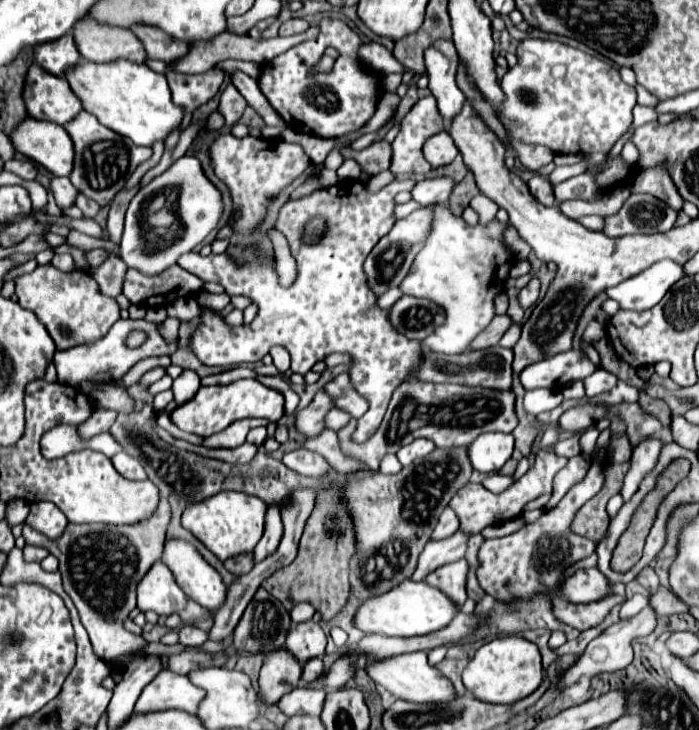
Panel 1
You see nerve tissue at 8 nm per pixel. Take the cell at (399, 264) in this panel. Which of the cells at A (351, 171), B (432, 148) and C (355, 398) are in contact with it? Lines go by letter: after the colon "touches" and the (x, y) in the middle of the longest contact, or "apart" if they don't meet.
A: apart
B: apart
C: apart

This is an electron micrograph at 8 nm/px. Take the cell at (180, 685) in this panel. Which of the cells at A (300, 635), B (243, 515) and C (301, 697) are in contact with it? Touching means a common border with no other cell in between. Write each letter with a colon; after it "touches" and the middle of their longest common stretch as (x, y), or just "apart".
A: apart
B: apart
C: apart

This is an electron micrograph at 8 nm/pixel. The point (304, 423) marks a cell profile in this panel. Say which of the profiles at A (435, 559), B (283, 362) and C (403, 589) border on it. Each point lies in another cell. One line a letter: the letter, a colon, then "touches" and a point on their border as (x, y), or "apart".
A: apart
B: apart
C: apart

